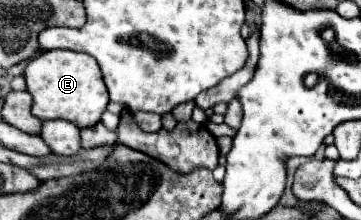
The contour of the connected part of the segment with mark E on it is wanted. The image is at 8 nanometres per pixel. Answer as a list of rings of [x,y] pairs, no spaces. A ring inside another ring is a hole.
[[[66,49],[44,51],[28,63],[24,71],[24,79],[26,79],[28,93],[34,99],[32,113],[42,121],[66,119],[78,125],[80,129],[86,129],[100,121],[110,101],[98,63],[94,57],[86,53],[66,51]]]

